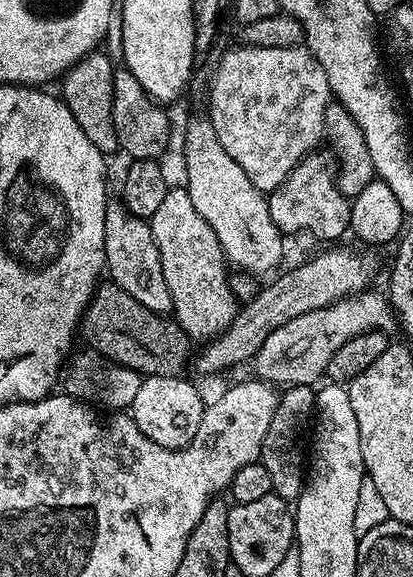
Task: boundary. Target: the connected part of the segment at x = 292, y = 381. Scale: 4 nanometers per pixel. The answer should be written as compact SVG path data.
M375 289L338 299L336 303L301 313L301 317L293 317L293 321L273 329L273 333L265 337L259 346L259 352L255 354L254 374L264 383L272 385L283 383L282 385L306 387L318 384L324 378L329 361L333 361L333 353L337 353L337 349L341 349L349 337L357 337L366 331L387 333L396 323L390 302L384 296L382 299Z

